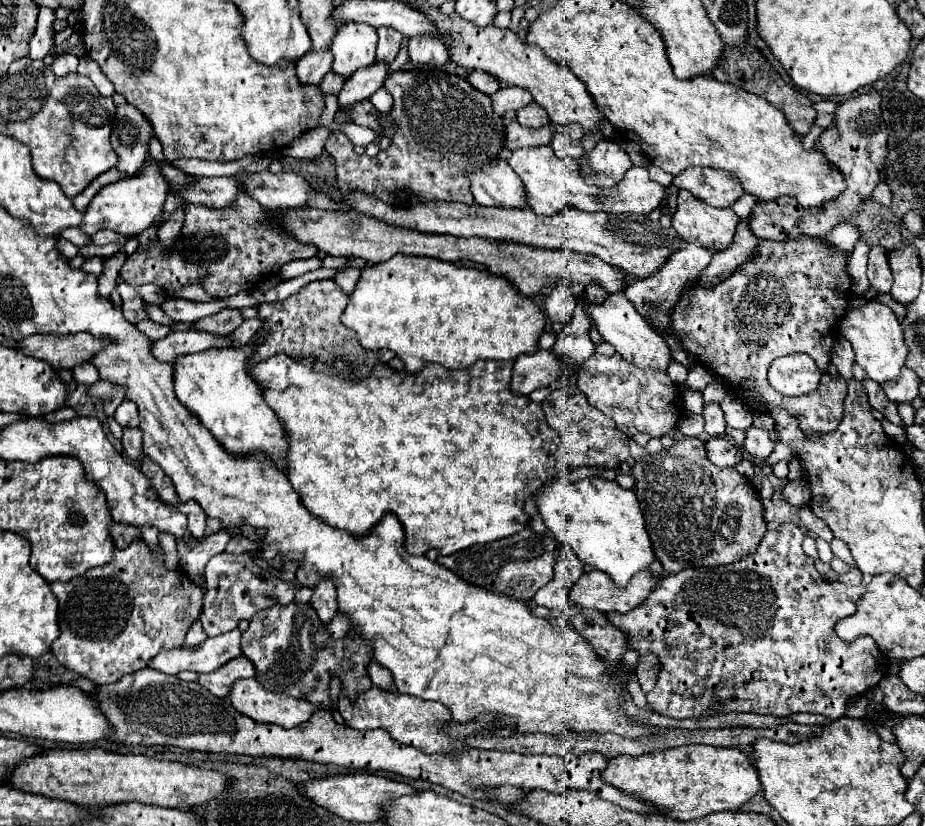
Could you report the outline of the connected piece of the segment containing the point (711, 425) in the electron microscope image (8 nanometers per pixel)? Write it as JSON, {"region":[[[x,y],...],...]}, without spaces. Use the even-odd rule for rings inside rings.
{"region":[[[708,404],[704,406],[704,422],[706,422],[706,432],[710,436],[724,436],[726,430],[726,420],[724,420],[724,412],[718,404]]]}

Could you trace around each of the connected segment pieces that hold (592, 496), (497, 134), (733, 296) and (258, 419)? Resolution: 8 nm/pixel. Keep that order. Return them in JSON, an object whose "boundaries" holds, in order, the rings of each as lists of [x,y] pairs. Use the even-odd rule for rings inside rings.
{"boundaries":[[[[562,476],[540,488],[536,504],[538,514],[552,534],[572,548],[584,564],[610,574],[620,588],[626,586],[636,572],[648,570],[656,560],[656,556],[652,556],[652,542],[648,540],[636,494],[616,482],[604,478],[570,480],[568,476]]],[[[414,68],[414,70],[400,70],[392,72],[386,82],[386,90],[394,98],[394,106],[388,114],[378,112],[380,126],[386,128],[388,124],[396,126],[394,136],[390,138],[390,148],[386,152],[378,152],[376,156],[356,154],[354,144],[348,140],[344,132],[330,132],[324,150],[336,162],[336,182],[342,194],[346,192],[368,192],[376,198],[384,200],[386,204],[396,204],[396,194],[404,192],[414,196],[418,202],[432,202],[432,200],[446,200],[446,202],[462,202],[474,204],[474,196],[470,192],[470,180],[464,174],[464,158],[462,154],[488,154],[488,162],[496,160],[504,150],[504,136],[506,126],[500,114],[494,112],[492,100],[488,94],[476,90],[468,78],[458,74],[446,72],[444,68]]],[[[800,236],[786,242],[760,240],[758,252],[734,274],[714,288],[692,286],[672,312],[672,328],[680,336],[688,354],[710,368],[716,378],[726,380],[734,398],[742,398],[752,408],[752,400],[762,398],[764,406],[784,408],[796,416],[802,432],[832,432],[842,420],[846,396],[844,378],[832,380],[822,374],[814,392],[784,396],[768,382],[770,364],[788,354],[804,352],[818,368],[830,364],[830,350],[838,336],[838,322],[844,318],[852,298],[852,282],[846,272],[848,252],[836,252],[816,238]],[[742,386],[742,388],[740,388]]],[[[253,341],[240,348],[212,348],[196,354],[184,354],[174,360],[174,394],[182,406],[186,406],[198,420],[232,452],[252,452],[252,448],[264,448],[276,464],[284,468],[284,430],[276,420],[276,414],[260,396],[258,384],[254,384],[244,370],[244,362],[253,353]]]]}

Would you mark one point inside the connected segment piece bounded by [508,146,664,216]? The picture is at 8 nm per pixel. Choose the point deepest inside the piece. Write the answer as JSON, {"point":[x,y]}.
{"point":[552,183]}

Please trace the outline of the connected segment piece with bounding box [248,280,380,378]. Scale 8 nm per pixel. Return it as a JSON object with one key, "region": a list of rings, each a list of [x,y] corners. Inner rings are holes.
{"region":[[[316,280],[302,286],[294,296],[276,302],[276,304],[260,304],[260,318],[264,320],[264,344],[256,346],[254,356],[248,360],[248,366],[256,360],[266,360],[276,352],[284,352],[292,358],[316,358],[316,364],[322,370],[328,370],[334,358],[352,362],[356,366],[356,374],[360,378],[368,376],[376,362],[380,362],[380,354],[362,348],[358,336],[340,322],[340,316],[348,304],[348,296],[342,292],[334,280]]]}

